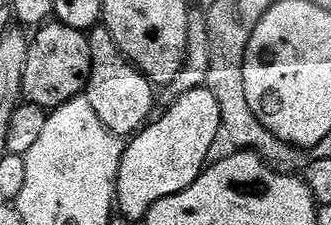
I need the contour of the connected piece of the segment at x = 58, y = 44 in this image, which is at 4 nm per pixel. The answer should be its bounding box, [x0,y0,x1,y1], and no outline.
[22,22,92,110]

